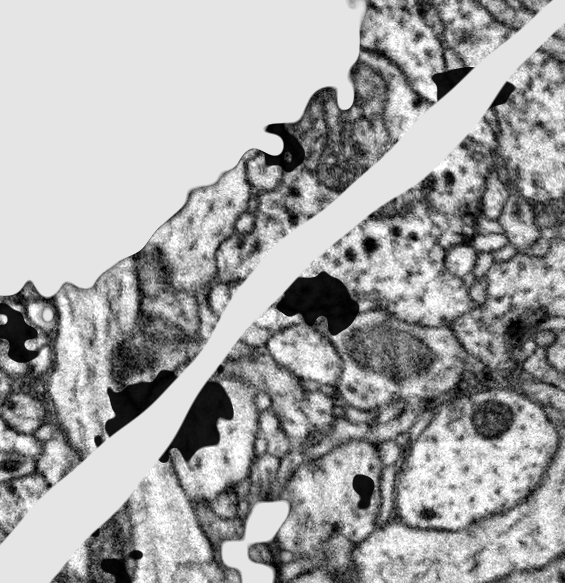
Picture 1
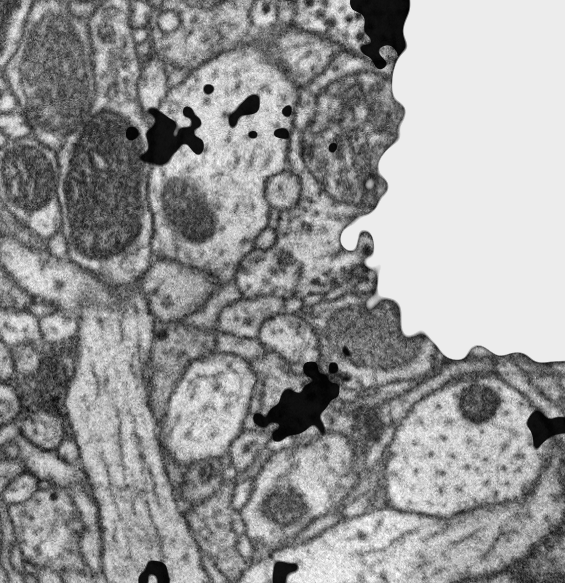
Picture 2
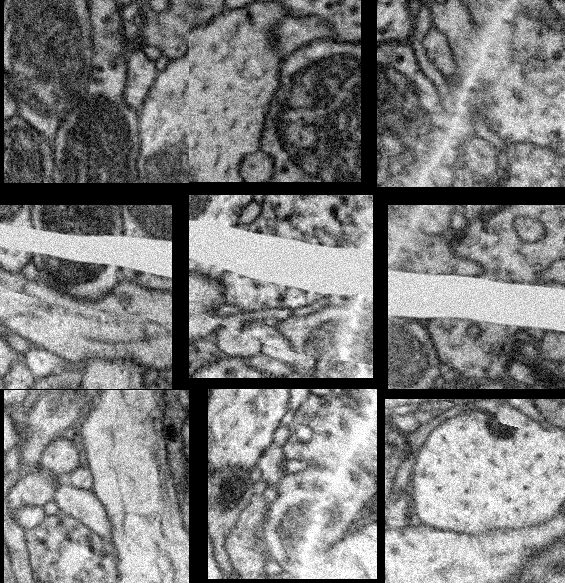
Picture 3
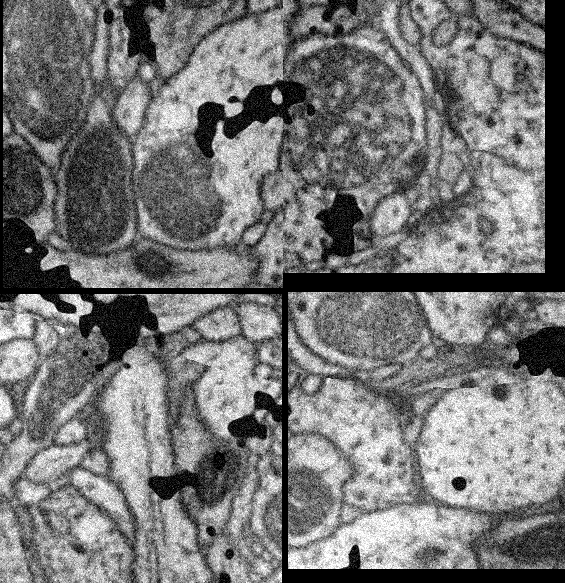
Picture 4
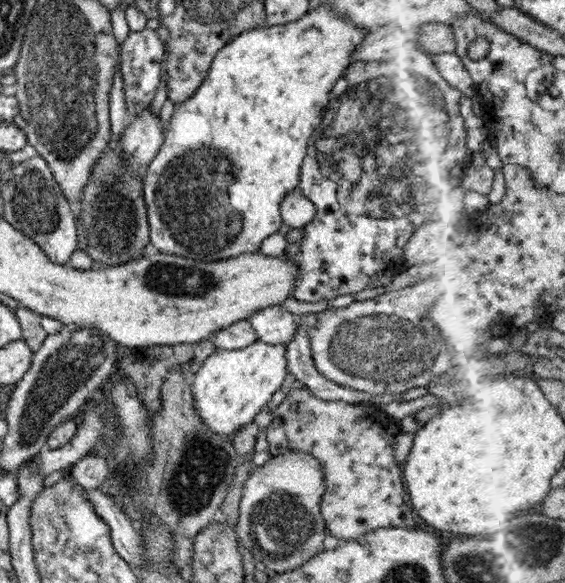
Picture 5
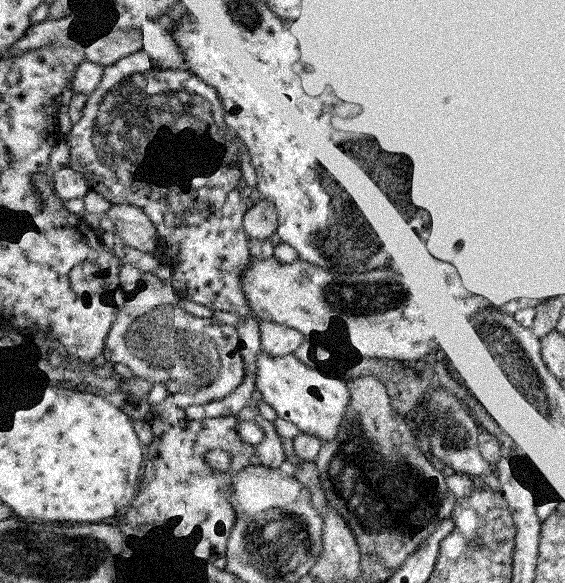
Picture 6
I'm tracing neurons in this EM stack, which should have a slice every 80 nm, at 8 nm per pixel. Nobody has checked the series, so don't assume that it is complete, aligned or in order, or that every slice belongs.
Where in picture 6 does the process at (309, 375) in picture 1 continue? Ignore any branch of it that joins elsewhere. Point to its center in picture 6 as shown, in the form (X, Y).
(275, 339)

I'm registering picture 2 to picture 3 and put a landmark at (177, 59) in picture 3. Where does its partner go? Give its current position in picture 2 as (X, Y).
(188, 77)

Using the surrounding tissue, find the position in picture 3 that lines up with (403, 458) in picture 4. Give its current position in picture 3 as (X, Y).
(404, 487)

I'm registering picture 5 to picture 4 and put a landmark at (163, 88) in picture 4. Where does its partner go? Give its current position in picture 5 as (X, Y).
(179, 103)

